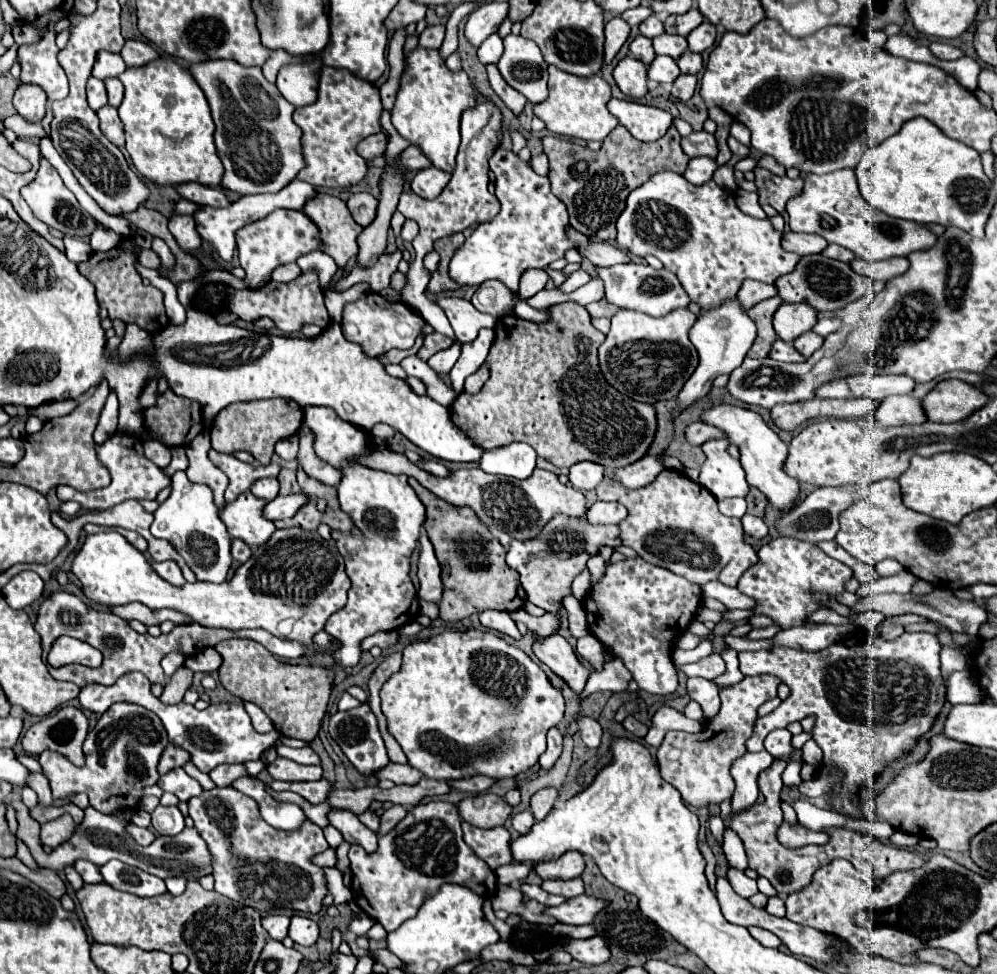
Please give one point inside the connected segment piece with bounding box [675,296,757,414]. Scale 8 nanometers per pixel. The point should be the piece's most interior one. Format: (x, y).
(722, 336)

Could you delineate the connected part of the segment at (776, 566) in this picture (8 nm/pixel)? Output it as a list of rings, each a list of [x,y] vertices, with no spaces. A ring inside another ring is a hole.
[[[777,538],[761,546],[759,562],[741,576],[737,590],[757,600],[757,608],[753,610],[755,614],[767,614],[775,620],[775,624],[793,628],[807,624],[805,618],[813,610],[821,608],[821,600],[833,600],[833,594],[843,592],[843,584],[851,576],[853,572],[849,566],[829,558],[817,546],[795,538]],[[811,588],[815,594],[809,594]]]

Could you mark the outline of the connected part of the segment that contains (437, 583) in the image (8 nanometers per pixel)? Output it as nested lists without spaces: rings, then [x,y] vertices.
[[[421,534],[421,556],[419,556],[419,598],[439,604],[443,598],[443,582],[441,582],[441,568],[435,558],[433,546],[427,538],[427,534]]]

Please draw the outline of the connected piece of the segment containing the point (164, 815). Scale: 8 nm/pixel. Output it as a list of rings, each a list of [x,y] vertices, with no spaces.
[[[157,806],[151,818],[151,824],[159,834],[179,834],[185,828],[185,818],[177,806]]]

